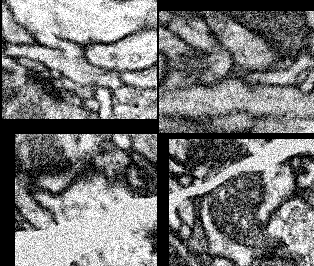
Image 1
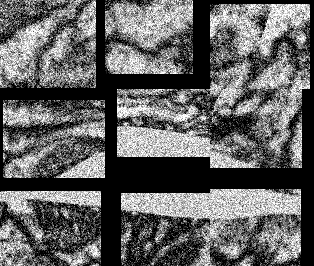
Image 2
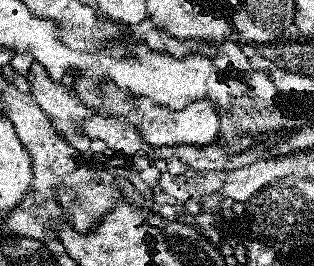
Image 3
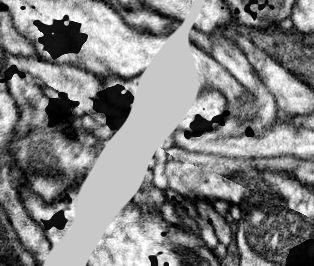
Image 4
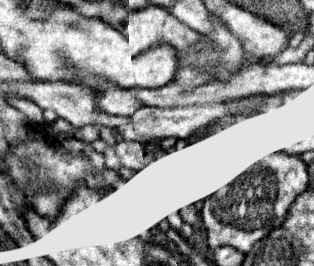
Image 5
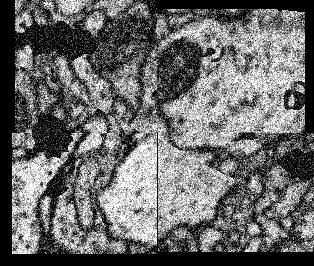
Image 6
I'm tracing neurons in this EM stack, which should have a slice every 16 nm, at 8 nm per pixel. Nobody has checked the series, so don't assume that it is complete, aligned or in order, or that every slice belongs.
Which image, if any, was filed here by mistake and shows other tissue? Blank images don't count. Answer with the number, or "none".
6

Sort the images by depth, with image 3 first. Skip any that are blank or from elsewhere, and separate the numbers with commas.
3, 2, 5, 4, 1

